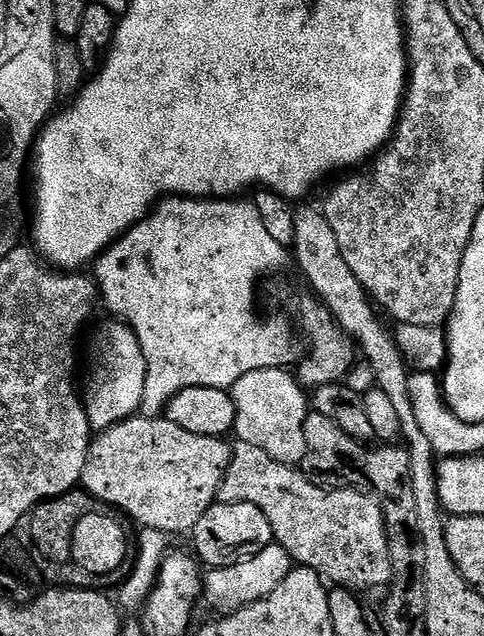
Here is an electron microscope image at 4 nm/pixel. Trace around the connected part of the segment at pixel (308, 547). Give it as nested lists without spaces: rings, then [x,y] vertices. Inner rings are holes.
[[[240,440],[234,443],[225,479],[217,490],[220,501],[255,504],[271,524],[274,543],[283,547],[297,566],[311,568],[334,587],[362,592],[392,583],[389,533],[376,498],[357,488],[318,486],[304,469],[267,456],[263,448]]]

